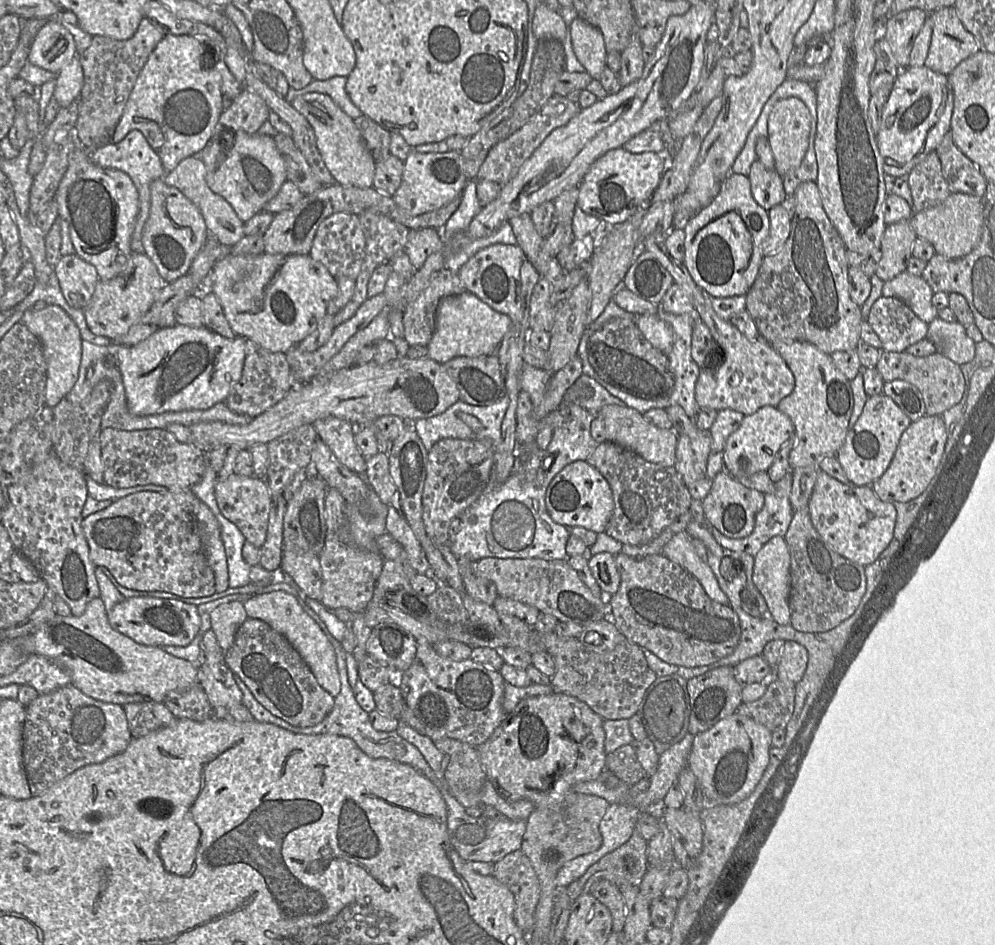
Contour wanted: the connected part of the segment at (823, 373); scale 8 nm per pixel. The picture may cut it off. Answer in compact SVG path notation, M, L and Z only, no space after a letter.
M806 341L770 342L795 377L791 394L776 406L793 422L796 441L789 453L791 469L817 467L826 456L836 456L845 442L853 410L850 381L835 366L830 355Z

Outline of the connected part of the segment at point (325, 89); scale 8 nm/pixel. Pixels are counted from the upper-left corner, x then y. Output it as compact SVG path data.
M333 77L328 80L313 80L309 85L302 89L290 88L284 97L291 103L298 96L307 93L322 93L330 96L334 103L352 119L362 116L361 111L353 104L346 92L347 77Z

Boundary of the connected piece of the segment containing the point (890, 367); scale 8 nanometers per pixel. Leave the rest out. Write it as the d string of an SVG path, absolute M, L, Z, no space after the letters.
M882 350L875 367L885 382L900 379L916 386L923 396L926 415L929 416L942 415L943 412L958 404L964 393L965 379L960 365L938 352L917 357L906 351Z

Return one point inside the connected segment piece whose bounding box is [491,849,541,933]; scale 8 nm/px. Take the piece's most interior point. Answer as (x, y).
(515, 871)

